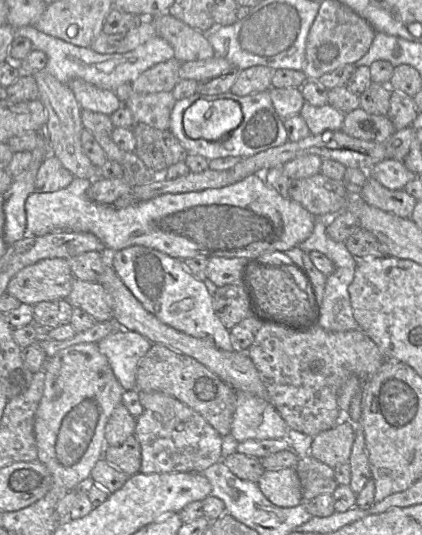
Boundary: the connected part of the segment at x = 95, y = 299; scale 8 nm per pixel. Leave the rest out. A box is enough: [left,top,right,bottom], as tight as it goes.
[66,279,113,322]

